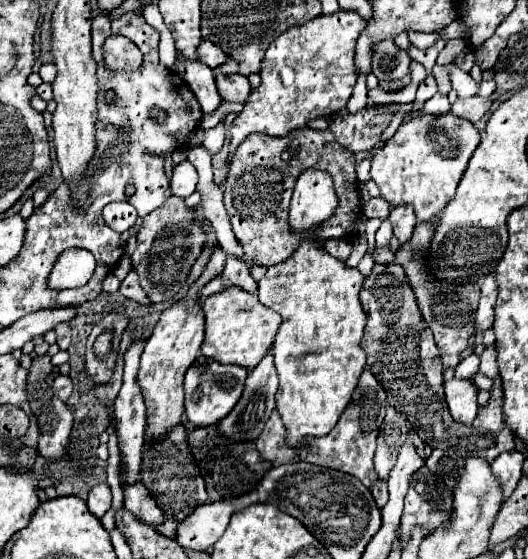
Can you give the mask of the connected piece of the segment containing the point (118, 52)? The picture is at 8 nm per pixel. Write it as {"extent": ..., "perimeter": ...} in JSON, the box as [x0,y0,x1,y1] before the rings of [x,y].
{"extent":[104,36,142,72],"perimeter":[[[110,36],[104,44],[104,60],[106,68],[120,72],[120,70],[138,70],[142,66],[142,52],[124,36]]]}

